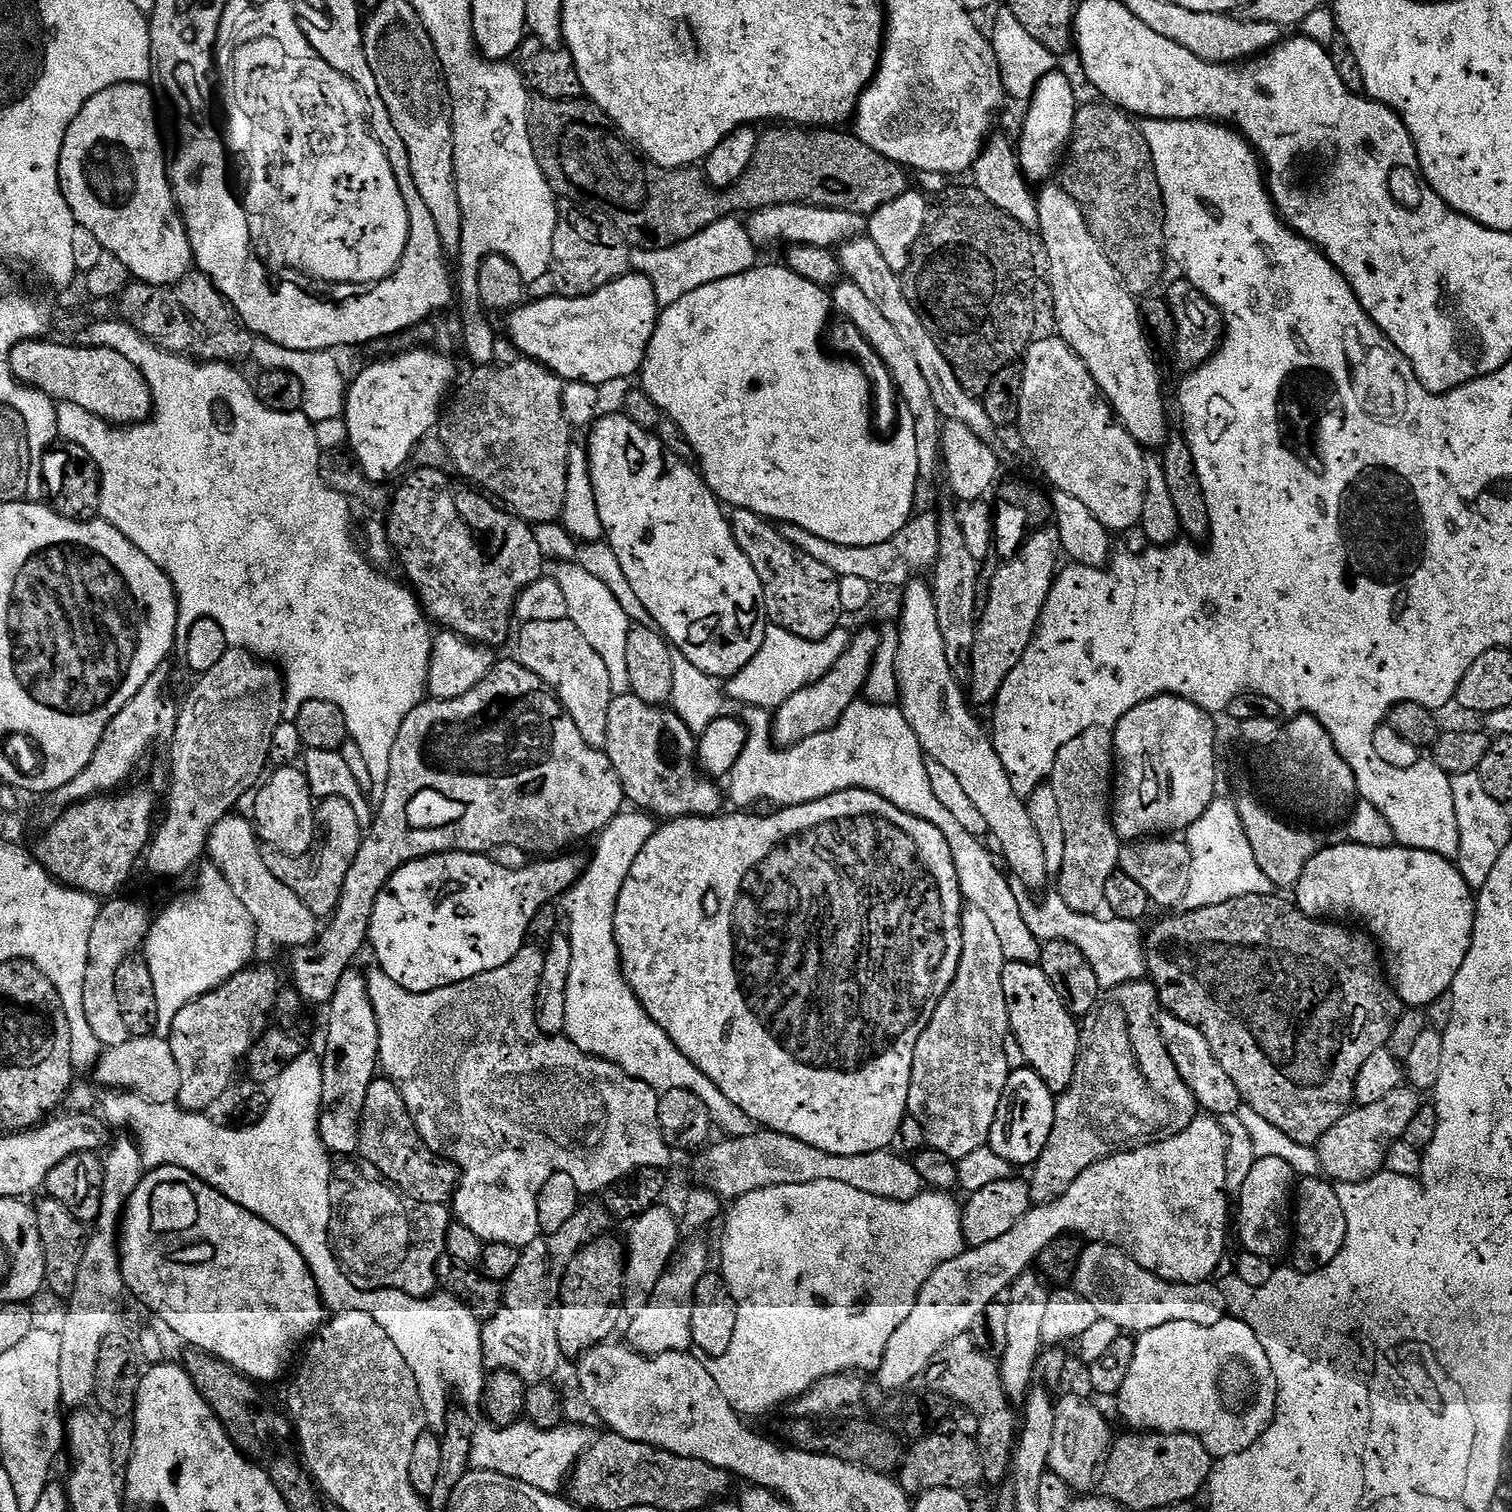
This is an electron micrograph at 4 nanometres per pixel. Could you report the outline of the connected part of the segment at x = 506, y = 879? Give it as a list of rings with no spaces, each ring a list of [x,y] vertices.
[[[443,852],[437,856],[427,856],[421,860],[410,862],[406,866],[402,866],[390,878],[390,882],[382,890],[382,894],[378,894],[378,902],[374,902],[374,914],[372,921],[368,927],[368,938],[370,941],[370,952],[376,955],[375,963],[385,972],[394,982],[398,982],[398,986],[402,986],[408,992],[429,992],[430,990],[438,990],[445,988],[451,984],[457,984],[463,980],[474,978],[478,974],[486,974],[486,970],[498,970],[498,966],[506,966],[506,962],[510,962],[525,947],[528,936],[528,927],[532,924],[532,919],[539,914],[544,908],[547,900],[559,901],[569,888],[576,885],[576,881],[580,879],[581,872],[586,867],[586,860],[580,856],[572,856],[573,854],[560,854],[555,858],[540,858],[535,862],[530,862],[522,870],[505,870],[503,866],[494,866],[491,855],[477,854],[474,852]]]

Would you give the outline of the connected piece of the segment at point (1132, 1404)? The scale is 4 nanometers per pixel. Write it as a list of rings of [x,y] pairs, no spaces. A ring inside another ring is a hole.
[[[1225,1318],[1214,1322],[1214,1326],[1198,1326],[1194,1322],[1166,1322],[1166,1326],[1158,1326],[1154,1330],[1146,1330],[1135,1337],[1133,1361],[1130,1364],[1129,1373],[1122,1382],[1120,1392],[1114,1397],[1116,1408],[1120,1416],[1129,1424],[1129,1429],[1143,1430],[1148,1434],[1187,1434],[1197,1436],[1211,1452],[1213,1457],[1237,1456],[1240,1452],[1257,1444],[1266,1434],[1266,1430],[1274,1422],[1276,1414],[1276,1379],[1274,1370],[1270,1366],[1270,1358],[1266,1356],[1266,1350],[1262,1350],[1262,1344],[1258,1342],[1250,1326],[1244,1320]]]

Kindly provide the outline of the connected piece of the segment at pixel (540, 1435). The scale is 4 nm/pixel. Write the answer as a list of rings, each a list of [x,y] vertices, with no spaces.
[[[521,1422],[509,1428],[477,1427],[472,1436],[471,1463],[482,1472],[497,1472],[526,1482],[543,1492],[559,1493],[565,1487],[576,1461],[587,1451],[590,1437],[580,1428],[561,1426],[542,1430],[534,1425]]]

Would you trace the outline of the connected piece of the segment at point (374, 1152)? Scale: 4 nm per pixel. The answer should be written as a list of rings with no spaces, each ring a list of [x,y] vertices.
[[[377,1078],[366,1090],[366,1102],[360,1119],[359,1155],[375,1166],[394,1188],[417,1202],[447,1205],[456,1195],[460,1173],[456,1165],[439,1159],[429,1150],[406,1110],[406,1102],[396,1085],[387,1078]]]

